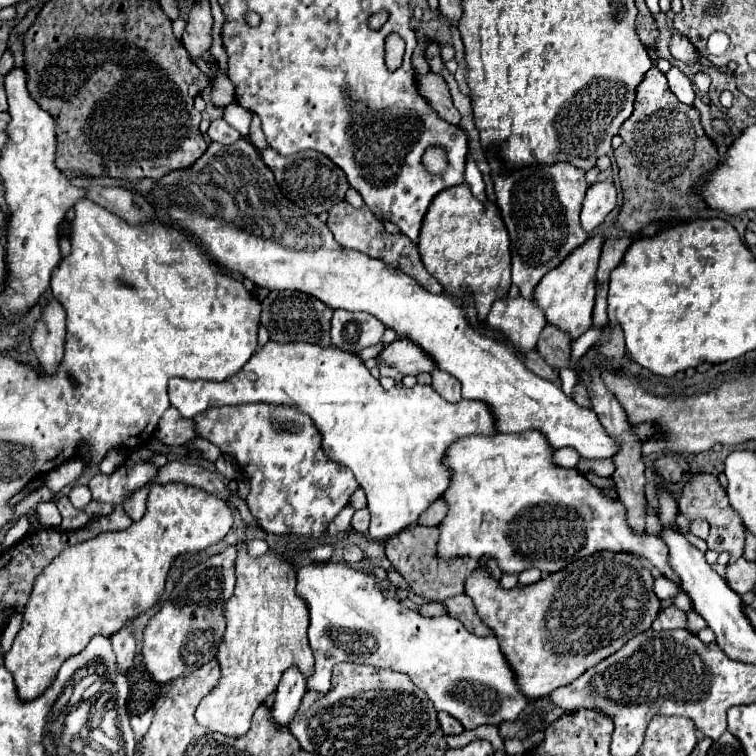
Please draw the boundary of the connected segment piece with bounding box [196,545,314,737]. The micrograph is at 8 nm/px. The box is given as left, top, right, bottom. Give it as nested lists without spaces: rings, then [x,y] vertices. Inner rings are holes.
[[[244,545],[238,547],[236,591],[224,609],[226,611],[226,633],[224,633],[224,639],[222,639],[222,643],[218,647],[218,655],[216,655],[216,659],[222,667],[222,679],[214,687],[214,691],[210,691],[198,705],[198,709],[196,709],[198,725],[202,725],[210,731],[222,733],[222,735],[242,737],[250,729],[250,719],[252,719],[254,711],[276,689],[282,673],[290,665],[298,665],[298,669],[306,677],[310,677],[310,673],[314,671],[314,657],[312,657],[312,651],[308,647],[308,637],[306,637],[308,609],[306,609],[304,601],[296,597],[294,587],[296,587],[296,573],[294,573],[294,569],[290,569],[290,563],[286,559],[270,555],[270,553],[266,553],[262,557],[248,557],[244,551]]]

